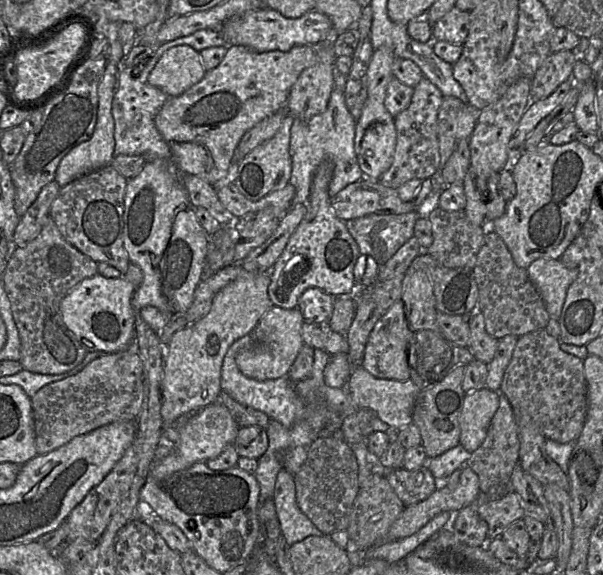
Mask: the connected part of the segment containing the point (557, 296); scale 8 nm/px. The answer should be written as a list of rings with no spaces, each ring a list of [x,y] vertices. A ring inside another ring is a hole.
[[[537,259],[526,269],[527,275],[541,295],[550,318],[557,320],[560,316],[567,290],[577,278],[577,271],[568,269],[560,260]]]

